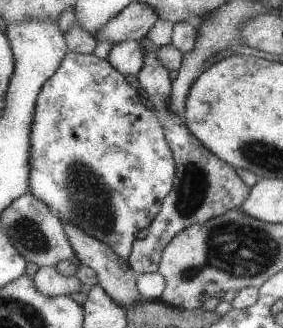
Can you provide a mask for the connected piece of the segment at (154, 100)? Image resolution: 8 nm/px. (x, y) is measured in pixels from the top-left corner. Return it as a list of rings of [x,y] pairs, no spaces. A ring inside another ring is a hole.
[[[147,40],[143,43],[146,51],[144,51],[144,63],[137,74],[138,85],[142,95],[152,103],[152,113],[156,115],[162,128],[162,135],[168,143],[174,161],[174,177],[170,191],[164,195],[160,203],[160,210],[146,227],[148,228],[146,237],[135,239],[132,243],[127,265],[136,274],[157,272],[162,249],[168,245],[174,235],[190,225],[205,223],[208,219],[238,208],[251,189],[242,183],[232,166],[207,151],[198,139],[189,133],[181,115],[168,111],[171,91],[169,71],[158,65],[155,48]]]

